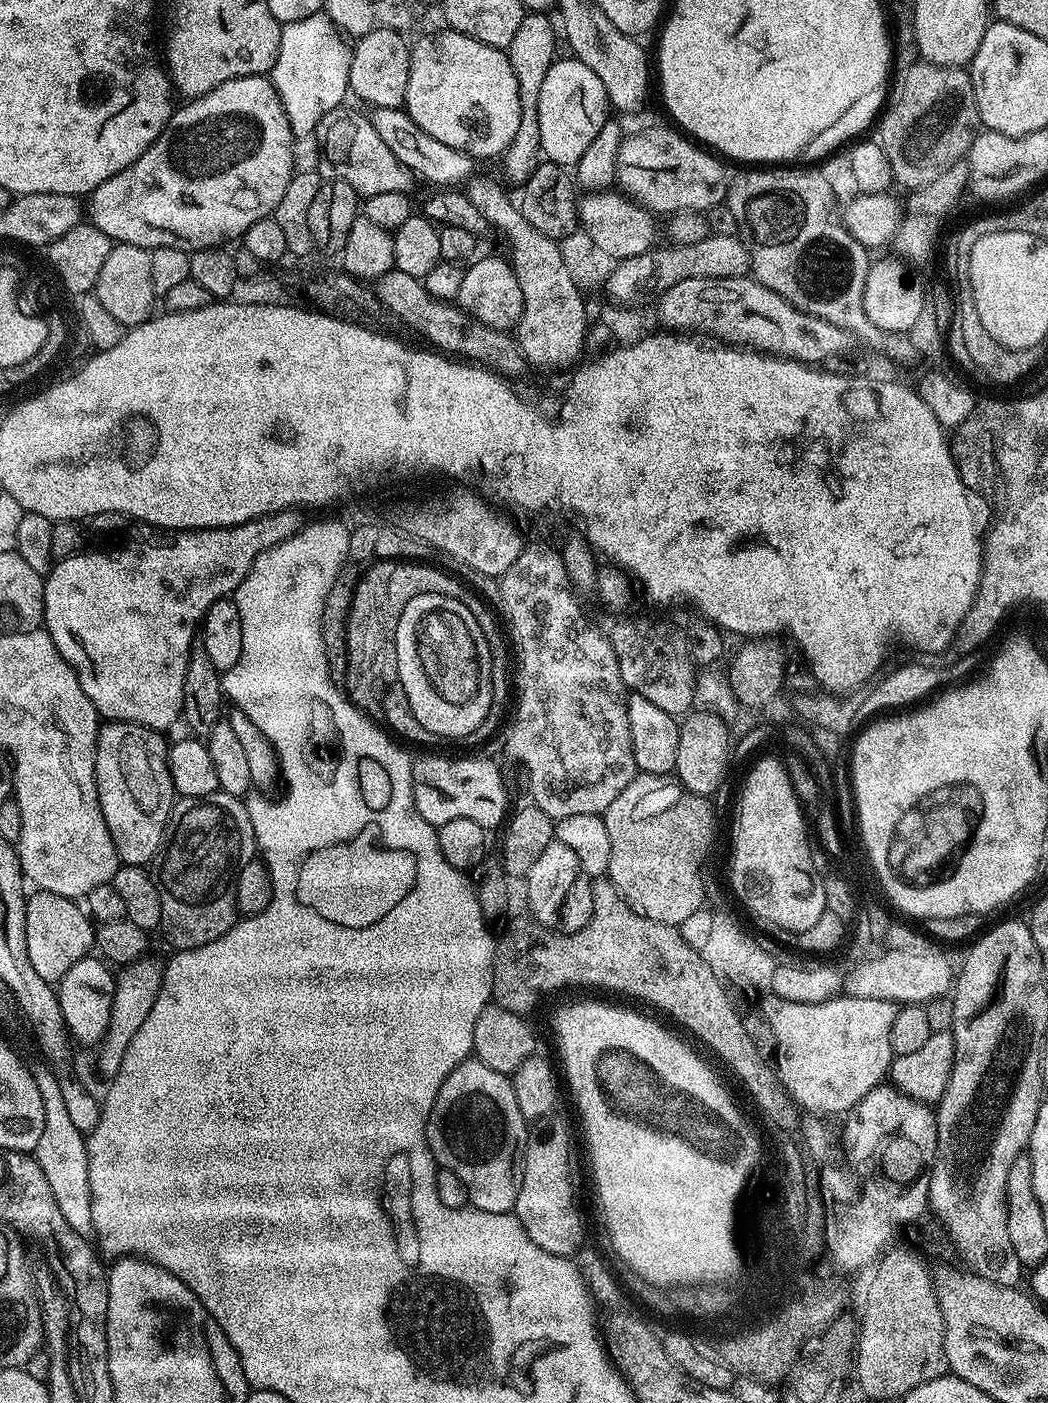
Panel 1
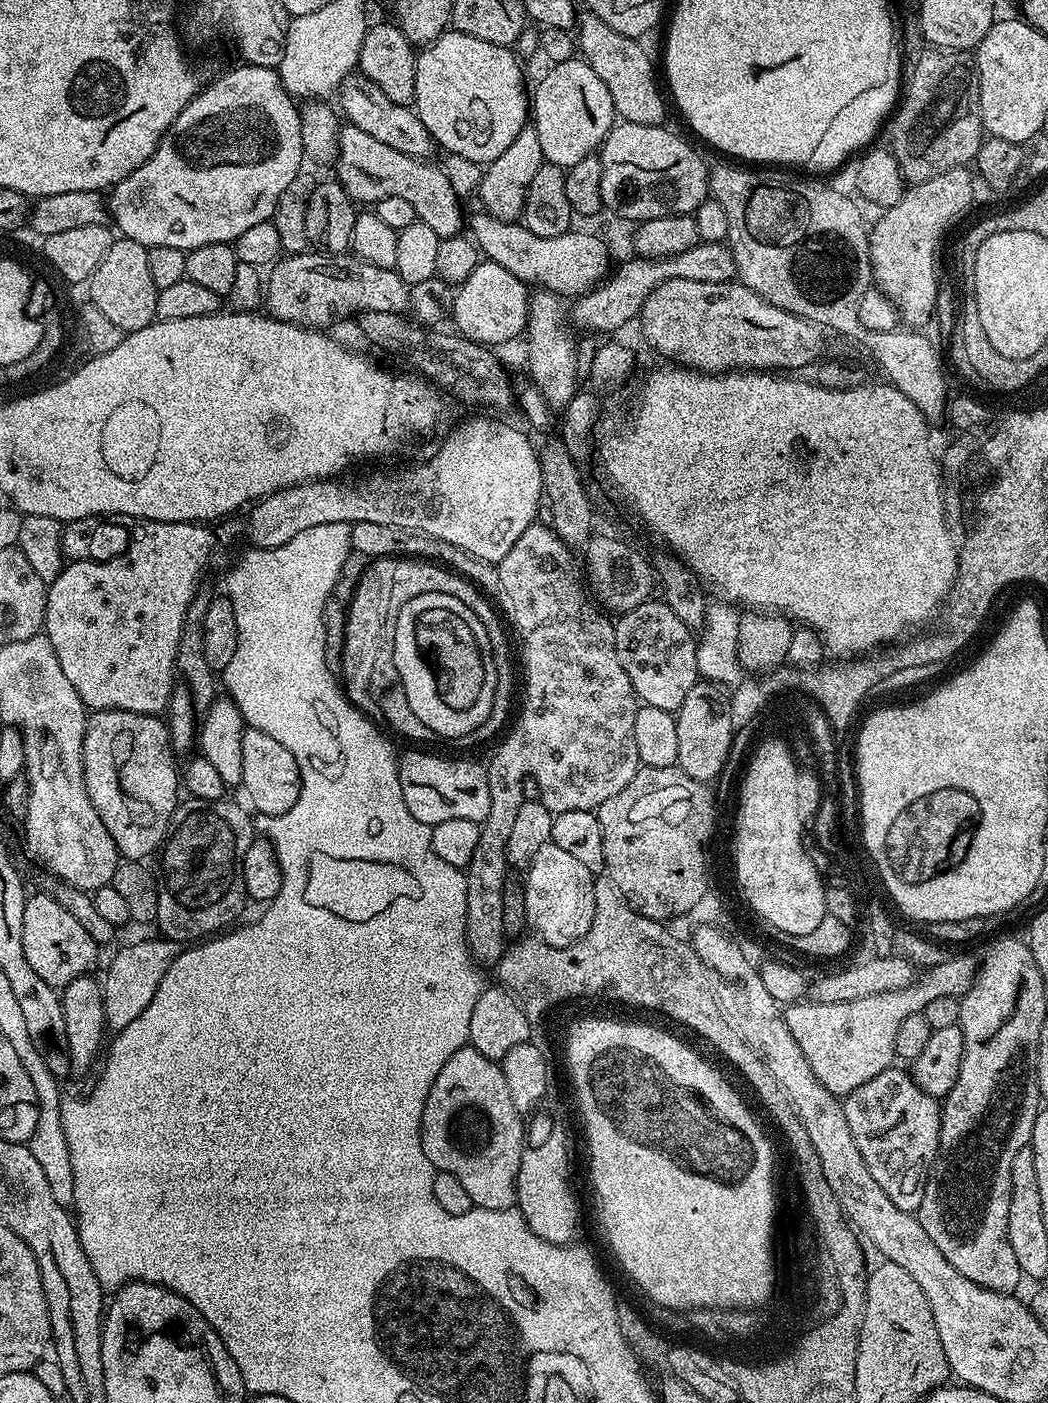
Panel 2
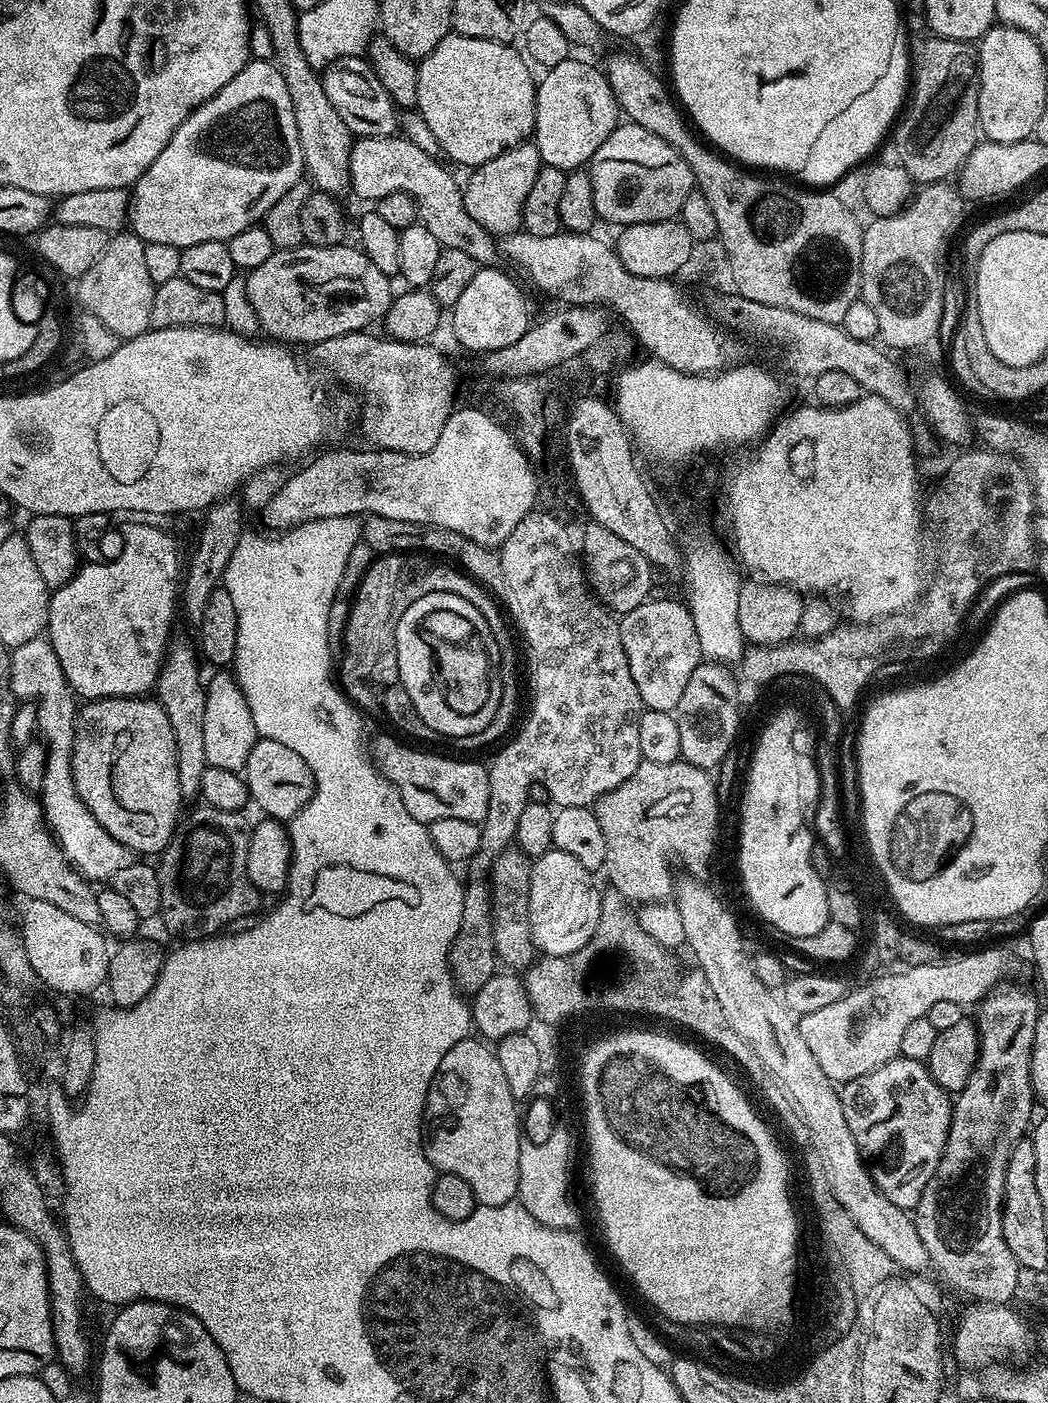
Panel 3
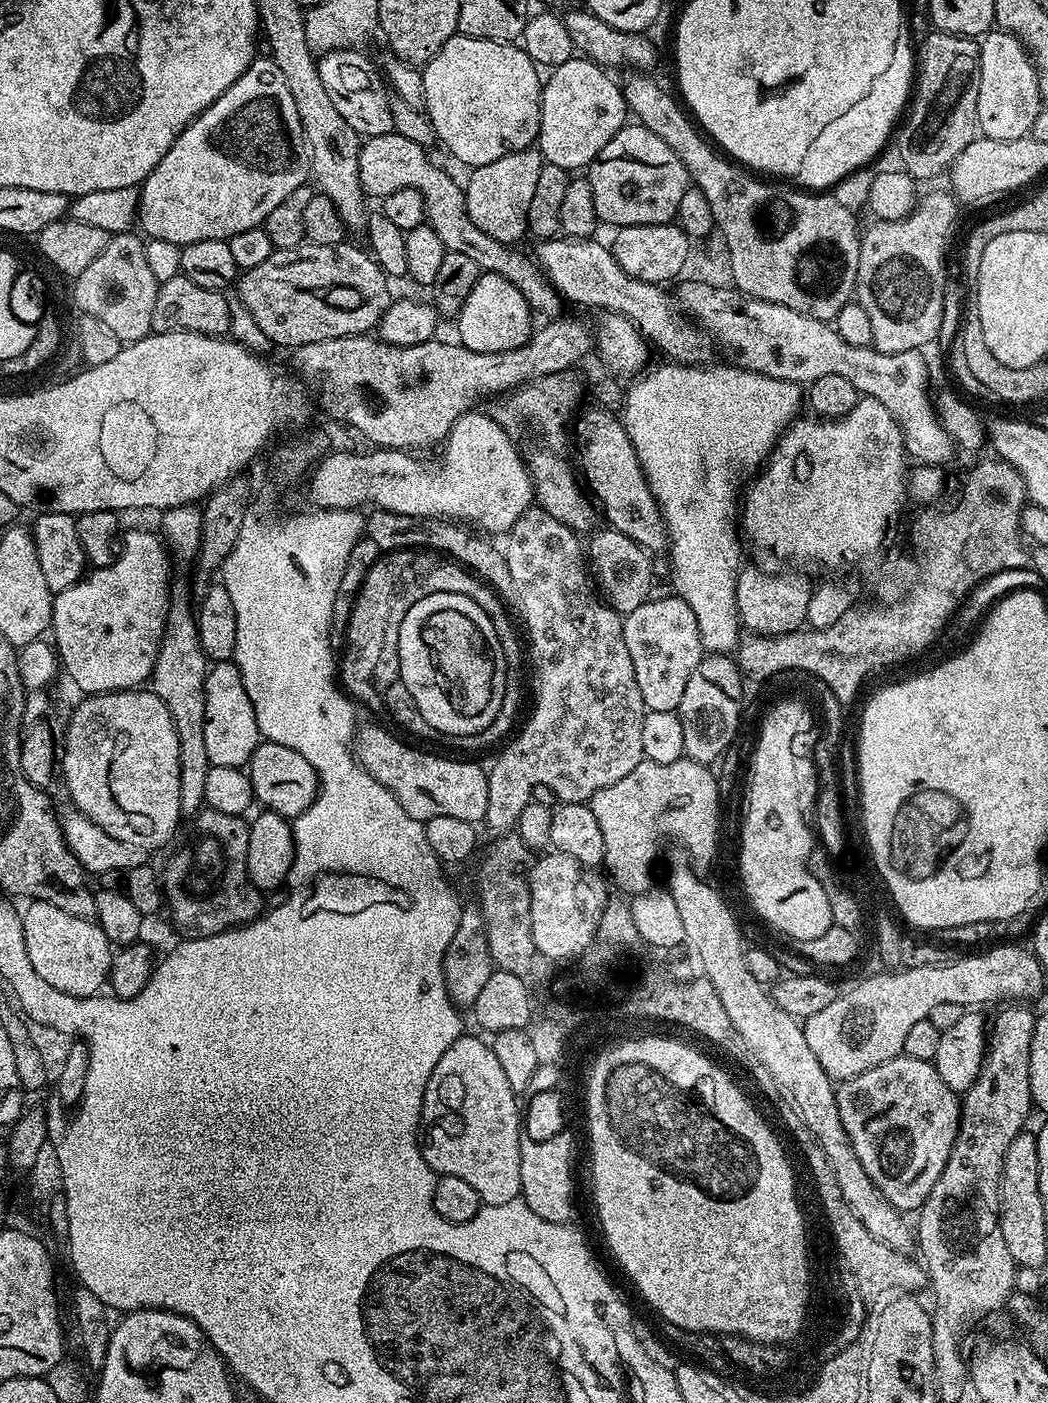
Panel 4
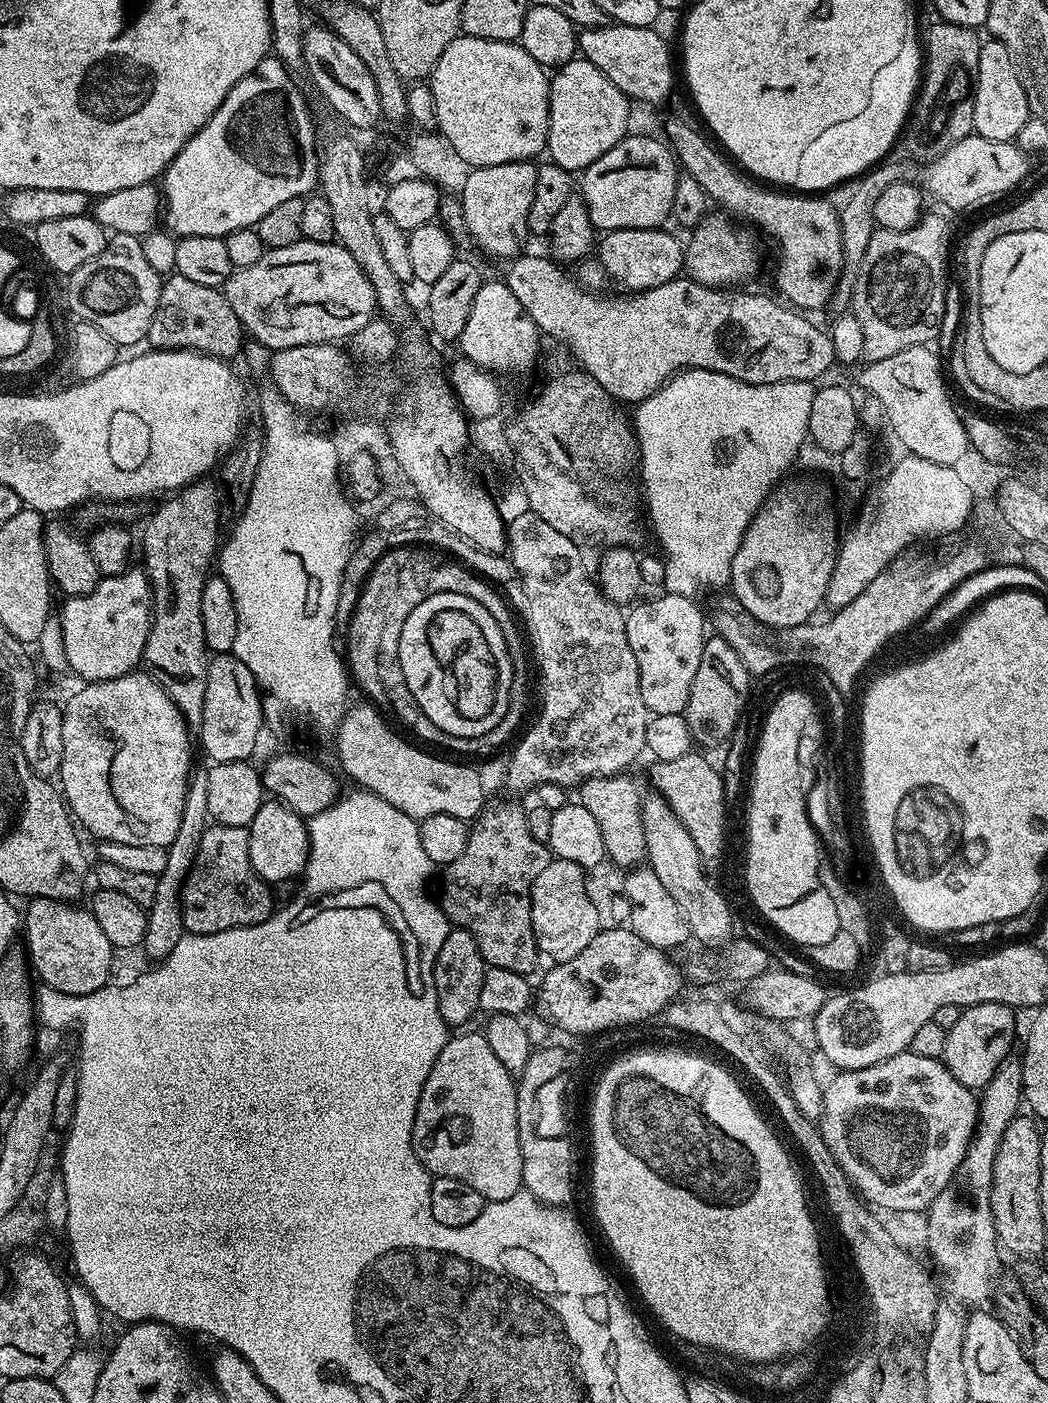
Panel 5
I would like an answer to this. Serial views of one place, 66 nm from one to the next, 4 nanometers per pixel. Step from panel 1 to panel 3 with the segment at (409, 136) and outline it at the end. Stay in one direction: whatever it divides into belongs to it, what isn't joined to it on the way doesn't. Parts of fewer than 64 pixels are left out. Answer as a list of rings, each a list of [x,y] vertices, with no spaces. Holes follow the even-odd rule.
[[[347,56],[328,66],[323,71],[322,79],[326,98],[330,98],[330,106],[342,114],[342,122],[352,131],[353,137],[362,136],[394,136],[401,127],[396,103],[386,94],[386,86],[378,82],[371,64],[367,59],[358,56]]]

